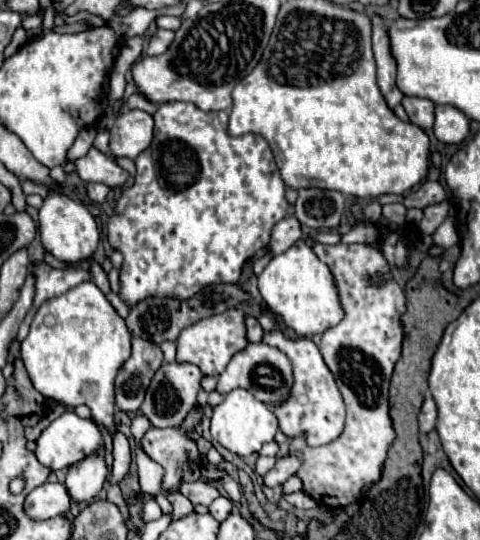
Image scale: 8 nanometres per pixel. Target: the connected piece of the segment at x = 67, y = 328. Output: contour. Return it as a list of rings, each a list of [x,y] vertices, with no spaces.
[[[82,282],[76,288],[68,290],[66,294],[56,296],[38,308],[30,324],[30,332],[20,346],[20,358],[30,374],[30,380],[44,398],[64,402],[70,408],[76,408],[80,404],[88,406],[92,412],[92,420],[112,436],[114,462],[112,462],[109,479],[111,485],[120,484],[124,478],[130,476],[130,470],[132,470],[130,442],[116,428],[116,422],[114,422],[114,412],[116,412],[114,410],[114,378],[116,378],[116,370],[130,358],[130,350],[132,350],[130,342],[132,342],[132,334],[126,328],[124,318],[112,308],[112,304],[106,300],[102,290],[94,282]]]

